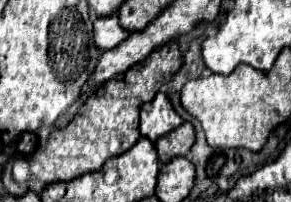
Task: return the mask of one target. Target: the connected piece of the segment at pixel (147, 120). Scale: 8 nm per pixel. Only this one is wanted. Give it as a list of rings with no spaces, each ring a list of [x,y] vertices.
[[[157,92],[151,102],[145,102],[141,106],[141,136],[149,138],[151,142],[157,142],[161,136],[169,134],[177,126],[181,126],[181,116],[173,110],[169,98],[163,92]]]

